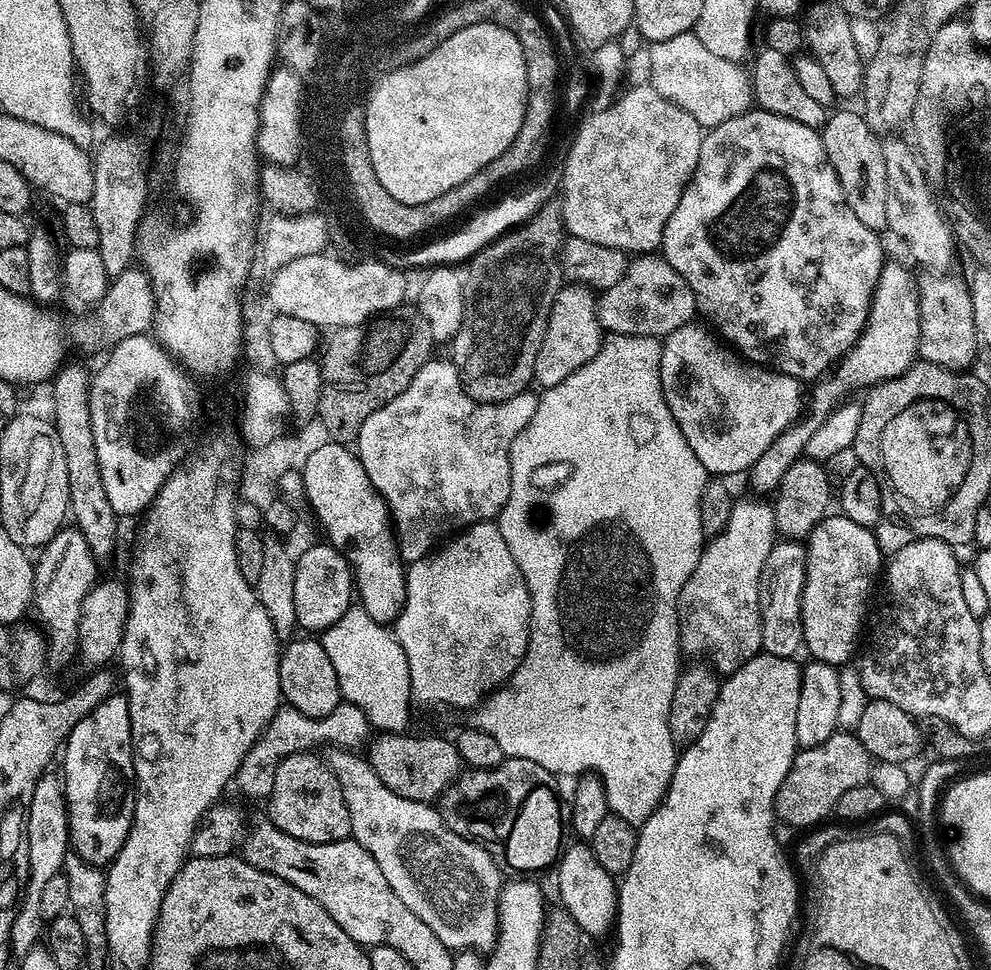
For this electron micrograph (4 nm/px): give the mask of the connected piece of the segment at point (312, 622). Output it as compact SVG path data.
M323 542L324 544L316 544L313 548L308 548L304 553L295 557L296 569L294 570L294 614L296 615L296 623L302 629L305 628L305 633L308 634L323 634L330 626L334 626L338 622L338 618L342 618L342 614L346 614L346 610L353 607L354 604L354 569L348 563L347 555L343 551L340 552L339 547L333 546L331 543Z

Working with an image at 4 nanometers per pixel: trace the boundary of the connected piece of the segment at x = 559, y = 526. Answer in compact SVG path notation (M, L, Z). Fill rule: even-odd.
M609 335L600 345L598 354L586 362L570 378L558 382L553 388L545 388L539 393L534 410L534 418L510 446L510 498L500 512L498 523L502 538L506 538L506 546L510 546L510 554L514 554L514 562L518 562L518 570L522 570L526 586L532 595L532 621L528 627L528 645L522 662L514 670L514 674L495 692L488 693L482 703L475 709L475 727L480 728L503 750L505 757L526 758L526 762L538 762L546 770L557 777L579 777L581 774L595 774L604 782L606 802L611 815L622 818L634 826L643 824L646 818L664 801L664 795L672 781L678 759L678 746L670 734L670 702L674 698L674 686L682 671L680 656L680 591L690 578L694 566L698 566L698 558L704 550L706 537L702 530L702 518L698 518L698 502L702 498L702 486L710 479L710 473L698 462L698 454L690 450L678 422L674 422L674 414L670 414L670 406L666 406L666 398L662 390L660 377L660 350L662 344L655 336L618 336ZM547 464L567 464L574 470L571 480L555 494L541 491L537 487L532 491L534 504L539 508L548 504L548 520L551 524L529 525L528 508L530 508L530 483L534 473ZM602 520L614 520L622 526L594 526Z

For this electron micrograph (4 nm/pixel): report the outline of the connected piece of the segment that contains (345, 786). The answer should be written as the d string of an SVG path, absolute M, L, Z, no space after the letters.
M338 747L327 749L326 763L328 769L338 778L342 786L342 798L346 798L346 810L350 814L352 827L351 839L357 840L364 849L378 862L386 882L390 882L390 890L438 934L438 942L453 950L472 949L484 954L496 944L499 930L499 894L502 885L501 869L492 855L481 845L454 834L444 825L439 811L431 803L422 800L402 798L402 794L394 794L374 774L363 755L352 750Z

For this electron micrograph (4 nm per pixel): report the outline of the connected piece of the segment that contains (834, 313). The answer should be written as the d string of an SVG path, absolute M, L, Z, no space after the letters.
M749 110L722 122L705 135L698 154L698 166L692 171L692 177L688 180L684 193L680 195L678 206L674 206L674 214L670 214L670 222L666 222L662 255L670 267L678 270L682 278L686 278L686 286L694 290L699 315L704 315L709 320L707 323L745 361L785 372L801 382L815 382L853 348L864 323L868 321L872 295L886 263L884 244L880 239L881 233L862 226L862 222L858 222L858 217L854 215L854 210L846 206L838 174L834 174L834 166L830 166L826 158L826 150L822 146L822 138L817 129L802 126L802 122L794 122L778 114Z

